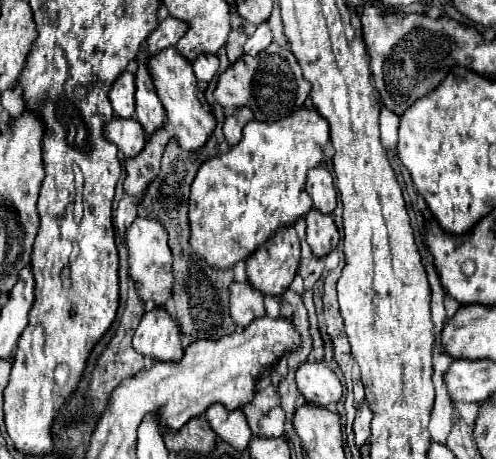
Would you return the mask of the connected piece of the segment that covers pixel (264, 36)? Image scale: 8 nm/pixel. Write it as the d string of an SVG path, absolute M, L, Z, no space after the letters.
M262 24L256 28L256 32L246 40L244 44L244 52L250 56L256 56L258 52L262 52L264 48L268 48L268 44L272 44L272 30L268 24Z

